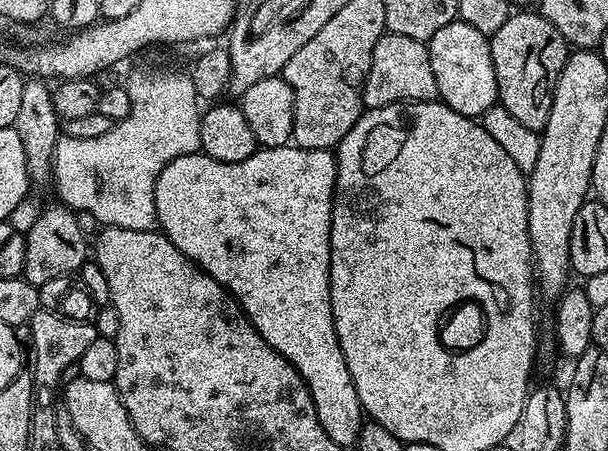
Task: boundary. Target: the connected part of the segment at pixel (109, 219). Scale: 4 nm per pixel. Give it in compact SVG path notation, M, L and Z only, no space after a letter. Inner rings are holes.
M135 71L125 86L131 108L109 133L88 143L68 135L57 141L53 184L58 202L74 212L93 213L103 227L149 231L157 223L155 186L161 169L177 157L194 156L201 148L201 100L187 73Z

